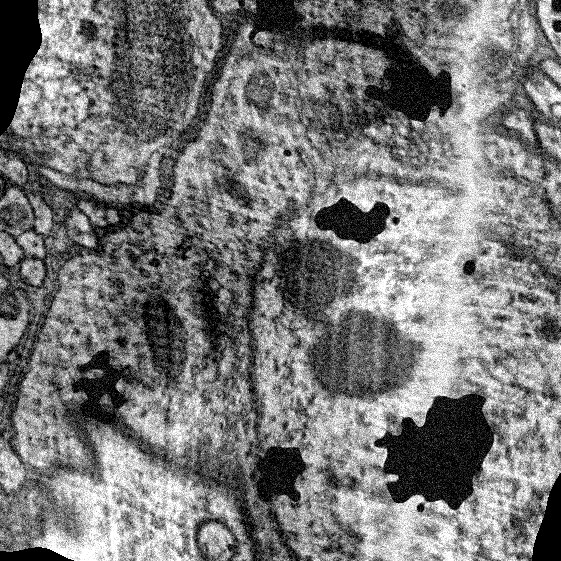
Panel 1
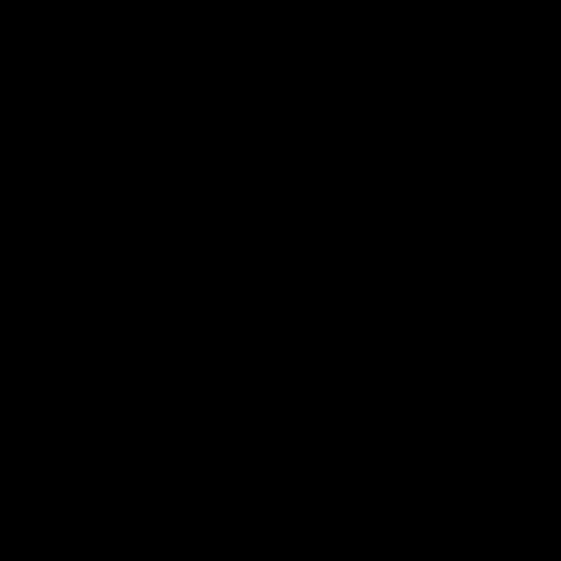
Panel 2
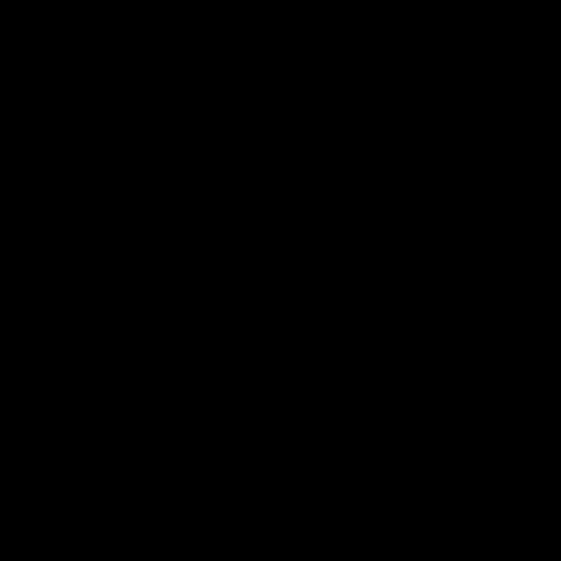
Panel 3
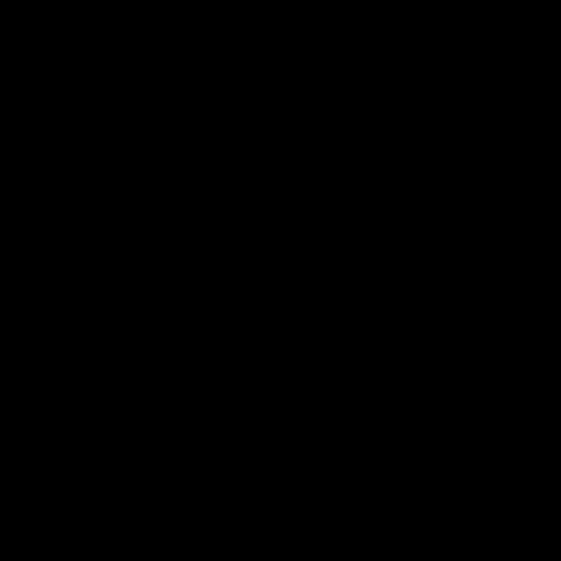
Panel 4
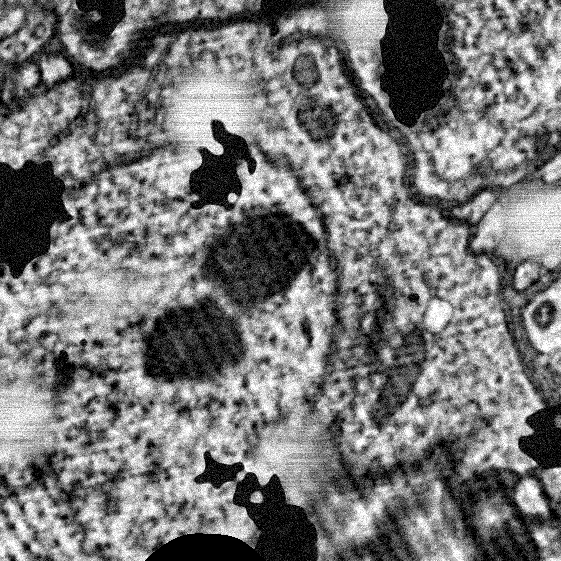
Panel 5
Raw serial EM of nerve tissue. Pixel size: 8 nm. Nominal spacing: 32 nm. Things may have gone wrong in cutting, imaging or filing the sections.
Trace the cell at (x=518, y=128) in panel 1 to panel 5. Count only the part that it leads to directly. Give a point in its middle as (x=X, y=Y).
(x=55, y=67)

